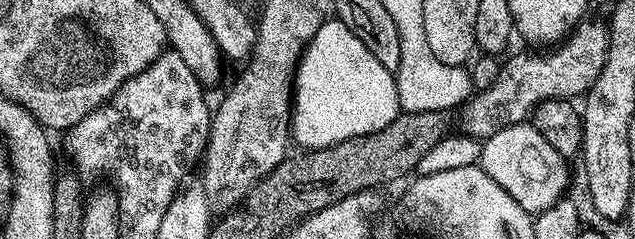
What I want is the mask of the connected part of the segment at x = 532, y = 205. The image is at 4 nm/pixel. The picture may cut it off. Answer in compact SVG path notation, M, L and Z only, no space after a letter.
M530 122L509 125L483 141L478 164L490 174L490 178L494 178L494 182L498 182L498 186L502 186L502 190L506 190L506 194L514 198L514 202L518 202L518 206L522 206L522 210L530 214L545 212L557 204L570 188L570 168L564 165L567 164L565 157L560 156L558 150L554 150L554 146L550 146L550 142L546 142L546 138L542 138L540 131Z

